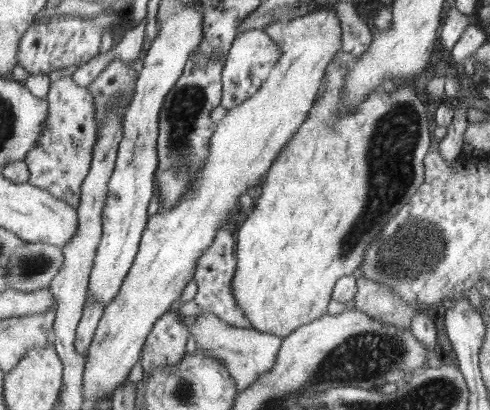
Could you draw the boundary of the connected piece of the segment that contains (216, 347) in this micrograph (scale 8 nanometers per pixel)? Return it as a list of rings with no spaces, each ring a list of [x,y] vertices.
[[[197,313],[196,322],[190,326],[192,336],[197,342],[197,349],[208,355],[220,358],[238,382],[238,394],[251,386],[261,374],[269,372],[275,366],[277,352],[282,348],[284,338],[279,335],[264,333],[258,329],[237,328],[221,320],[216,314]]]

